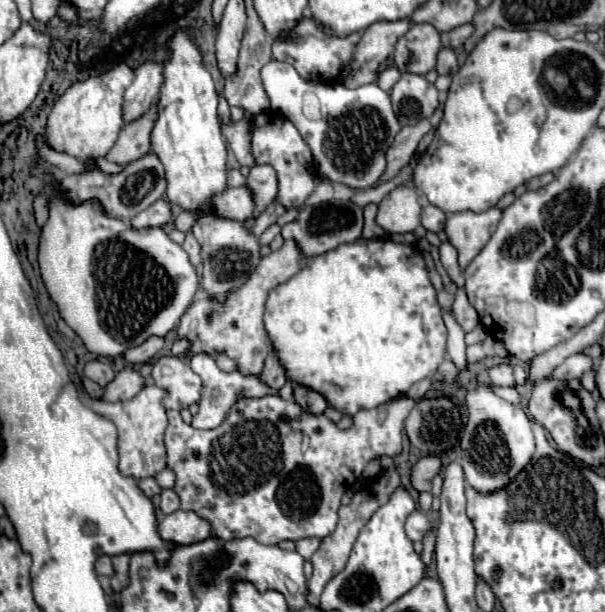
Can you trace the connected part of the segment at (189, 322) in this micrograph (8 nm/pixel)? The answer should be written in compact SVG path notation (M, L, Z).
M287 240L279 250L271 252L269 256L261 258L249 280L235 292L227 296L227 304L221 302L209 302L203 294L197 294L197 300L187 308L185 316L179 324L179 338L189 338L193 342L193 348L189 350L189 356L197 352L207 352L215 356L219 350L227 352L237 364L239 372L243 374L259 374L263 370L265 358L271 352L271 338L263 324L265 314L265 302L273 288L289 280L293 274L297 274L305 266L305 256L301 248L297 248L295 240Z

